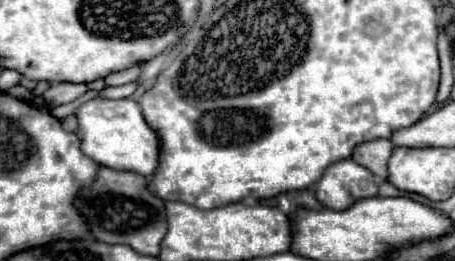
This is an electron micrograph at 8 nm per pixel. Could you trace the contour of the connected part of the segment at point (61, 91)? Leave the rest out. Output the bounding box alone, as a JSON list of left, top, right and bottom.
[46,83,88,107]

